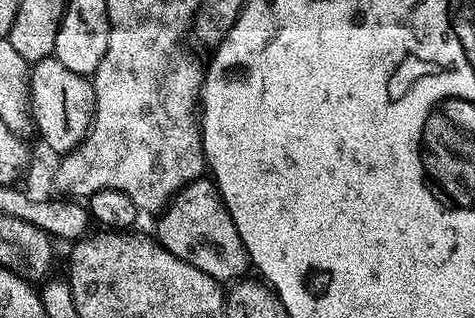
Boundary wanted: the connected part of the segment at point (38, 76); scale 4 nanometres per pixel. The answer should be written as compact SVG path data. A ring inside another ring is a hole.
M49 57L31 64L30 93L32 94L32 121L39 138L59 153L73 151L88 136L92 116L96 113L96 98L91 78L66 69L62 61Z

